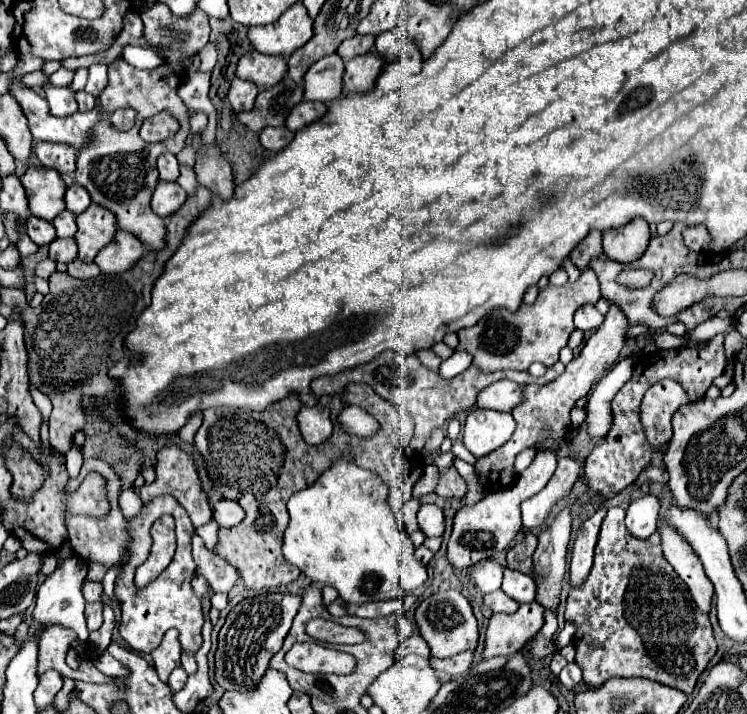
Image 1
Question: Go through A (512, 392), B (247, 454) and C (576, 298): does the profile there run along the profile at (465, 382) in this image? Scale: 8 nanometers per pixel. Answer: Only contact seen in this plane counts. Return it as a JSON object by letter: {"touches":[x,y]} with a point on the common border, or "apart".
{"A":{"touches":[495,382]},"B":{"touches":[372,390]},"C":{"touches":[498,370]}}

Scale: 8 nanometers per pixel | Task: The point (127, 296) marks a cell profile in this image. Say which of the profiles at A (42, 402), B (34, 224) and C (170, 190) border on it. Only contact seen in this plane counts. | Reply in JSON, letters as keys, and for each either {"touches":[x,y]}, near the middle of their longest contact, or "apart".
{"A":{"touches":[46,396]},"B":"apart","C":{"touches":[179,208]}}

